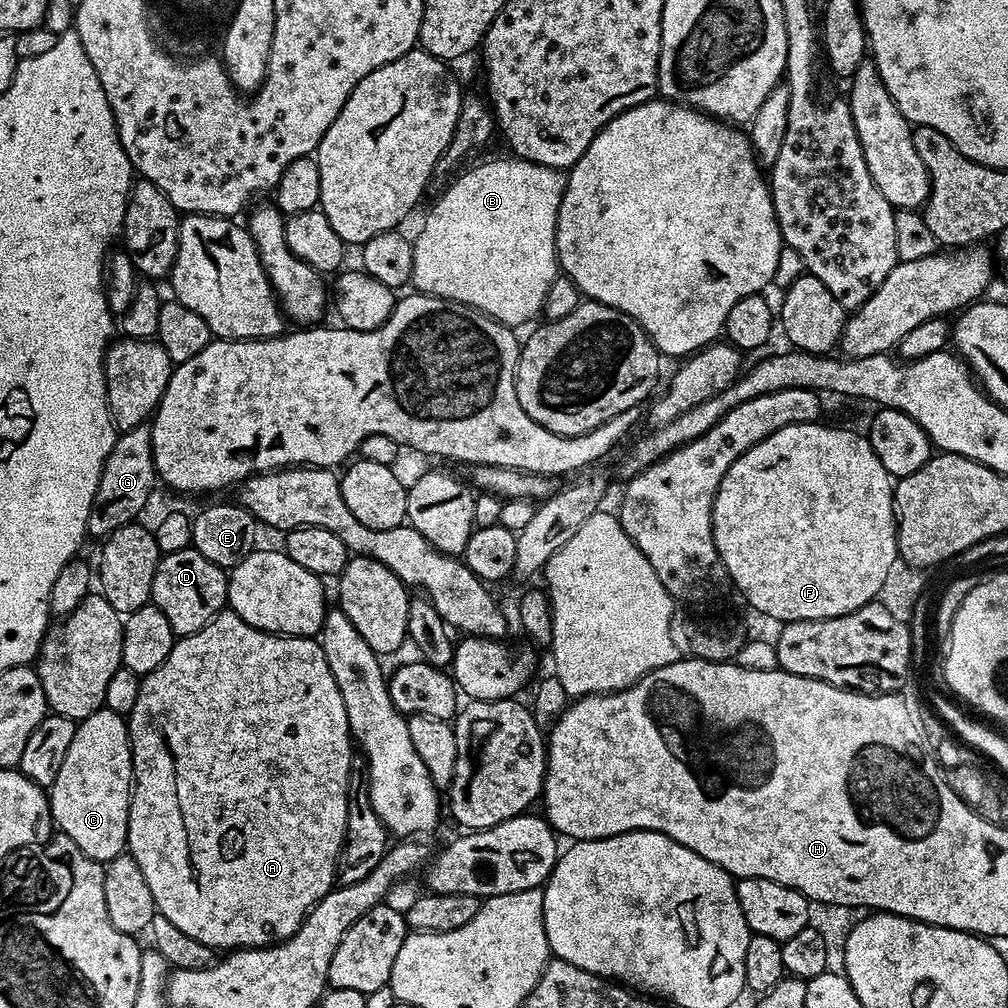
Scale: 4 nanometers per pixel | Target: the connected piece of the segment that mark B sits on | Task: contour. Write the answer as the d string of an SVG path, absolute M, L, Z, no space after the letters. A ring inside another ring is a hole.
M507 158L508 160L488 160L485 164L480 164L477 168L472 168L469 172L461 171L449 183L443 192L439 193L436 205L428 212L428 217L424 220L424 229L420 232L420 237L415 237L412 249L414 250L414 266L412 267L411 287L418 292L425 292L427 296L437 296L443 300L453 300L459 304L465 304L471 308L477 308L479 312L484 312L490 318L509 326L524 324L527 320L532 320L535 316L541 315L544 303L546 302L546 290L550 290L550 282L558 274L558 261L556 258L556 219L560 203L564 197L564 188L568 184L568 177L561 169L547 168L541 164L535 164L529 160L519 158Z

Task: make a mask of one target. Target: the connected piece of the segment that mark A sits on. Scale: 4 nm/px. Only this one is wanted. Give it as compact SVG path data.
M225 610L225 611L223 611L223 612L220 612L220 613L219 613L219 614L218 614L218 615L216 615L216 616L215 616L215 618L213 618L213 620L212 620L212 621L210 621L210 623L209 623L209 624L207 624L207 625L206 625L206 627L204 627L204 628L203 628L203 629L202 629L202 630L198 630L198 631L197 631L197 632L195 632L195 633L194 633L194 634L190 634L190 635L189 635L189 636L182 636L182 637L179 637L179 639L177 639L177 641L176 641L176 643L175 643L175 644L173 644L173 645L172 645L172 649L171 649L171 650L170 650L170 654L169 654L169 655L168 655L168 656L167 656L167 657L166 657L166 658L165 658L165 660L164 660L164 661L163 661L163 662L162 662L162 666L158 666L158 667L157 667L157 668L155 668L155 669L154 669L154 670L153 670L153 671L152 671L152 672L149 672L149 673L148 673L148 675L147 675L147 676L145 676L145 677L143 677L143 679L141 679L141 681L140 681L140 689L139 689L139 690L138 690L138 702L134 702L134 710L133 710L133 711L132 711L132 713L130 713L130 714L129 714L129 715L128 715L128 716L127 716L127 718L126 718L126 719L127 719L127 721L128 721L128 737L129 737L129 738L130 738L130 746L131 746L131 747L132 747L132 778L133 778L133 781L134 781L134 783L133 783L133 786L132 786L132 801L131 801L131 802L130 802L130 810L129 810L129 811L128 811L128 842L127 842L127 845L126 845L126 852L127 852L127 855L130 855L130 856L132 856L132 857L133 857L133 858L134 858L134 862L138 862L138 870L142 870L142 874L146 874L146 886L150 886L150 894L154 894L154 902L155 902L155 903L156 903L156 911L157 911L157 913L159 913L159 915L162 915L162 916L165 916L165 917L166 917L166 918L170 918L170 922L174 922L174 926L178 926L178 930L182 930L182 931L184 931L184 932L185 932L185 934L190 934L190 938L198 938L198 942L202 942L202 943L203 943L203 944L205 944L205 945L206 945L206 946L210 946L210 947L211 947L211 948L212 948L212 949L213 949L213 950L220 950L220 948L224 948L224 949L223 949L223 950L239 950L239 949L242 949L242 948L267 948L267 947L268 947L268 945L270 945L270 944L278 944L278 943L280 943L280 941L282 941L282 940L289 940L289 939L290 939L290 937L291 937L291 936L293 936L293 934L294 934L294 933L295 933L295 932L296 932L296 931L298 931L298 930L299 930L299 928L301 928L301 926L303 926L303 924L304 924L304 917L305 917L305 916L307 916L307 915L308 915L308 913L309 913L309 911L310 911L310 909L311 909L311 907L312 907L312 905L313 905L313 904L316 904L316 903L318 903L318 902L319 902L319 900L321 900L321 898L323 898L323 896L325 896L325 894L326 894L326 893L327 893L327 892L330 892L330 891L332 891L332 889L333 889L333 887L334 887L334 885L335 885L335 884L336 884L336 883L337 883L337 880L338 880L338 861L339 861L339 860L340 860L340 859L341 859L341 856L342 856L342 849L343 849L343 847L344 847L344 835L345 835L345 834L346 834L346 806L347 806L347 805L348 805L348 779L349 779L349 778L350 778L350 774L351 774L351 773L352 773L352 770L353 770L353 767L354 767L354 761L352 761L352 748L353 748L353 752L354 752L354 741L353 741L353 739L352 739L352 737L351 737L351 735L350 735L350 733L349 733L349 730L348 730L348 719L347 719L347 718L346 718L346 706L345 706L345 705L344 705L344 703L343 703L343 702L342 702L342 694L341 694L341 693L340 693L340 691L339 691L339 690L338 690L338 682L334 682L334 674L330 674L330 666L326 666L326 654L322 654L322 646L321 646L321 645L320 645L320 642L319 642L319 639L316 639L316 638L313 638L313 637L310 637L310 636L281 636L281 635L279 635L279 634L277 634L277 633L274 633L274 632L264 632L264 631L262 631L262 630L261 630L261 628L255 628L255 627L254 627L254 626L250 626L250 625L249 625L249 624L247 624L247 622L246 622L246 621L244 621L244 620L243 620L243 618L241 618L241 617L240 617L240 615L238 615L238 613L237 613L237 612L234 612L234 611L231 611L231 610Z

